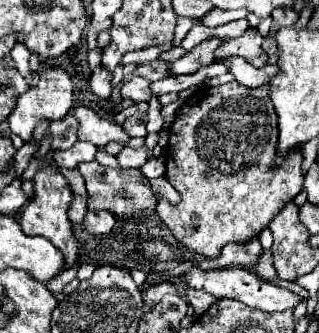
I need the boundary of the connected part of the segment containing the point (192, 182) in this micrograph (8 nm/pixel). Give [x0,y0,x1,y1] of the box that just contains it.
[157,82,303,258]

